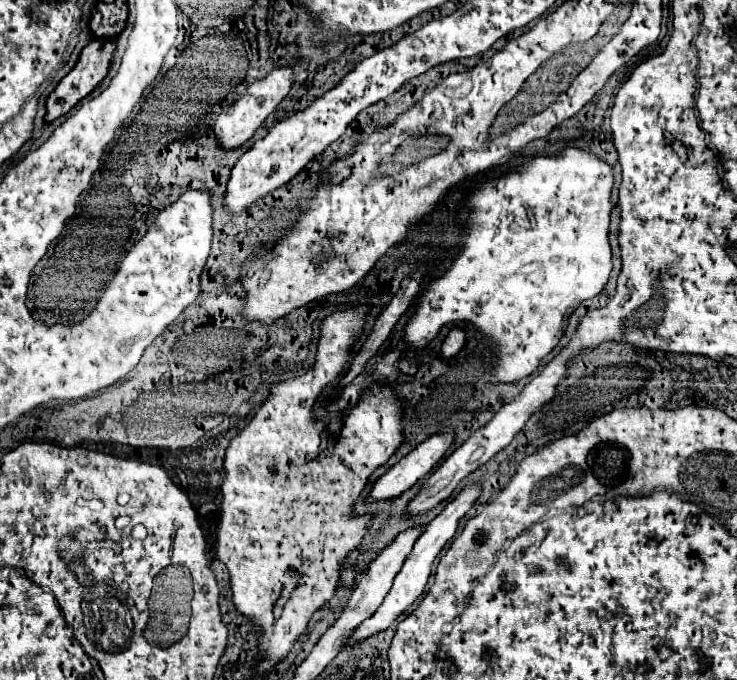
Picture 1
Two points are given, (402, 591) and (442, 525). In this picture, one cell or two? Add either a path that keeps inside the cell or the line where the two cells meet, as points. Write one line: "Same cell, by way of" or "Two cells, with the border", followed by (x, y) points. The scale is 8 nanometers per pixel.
Same cell, by way of (428, 546)

